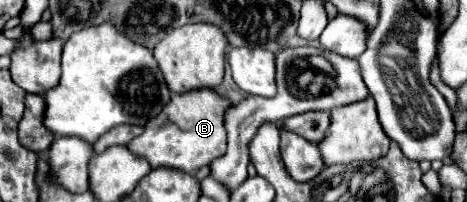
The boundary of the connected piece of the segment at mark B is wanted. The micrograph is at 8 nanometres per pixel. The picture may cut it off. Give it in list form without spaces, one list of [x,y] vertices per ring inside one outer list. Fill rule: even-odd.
[[[197,88],[183,94],[171,94],[169,104],[147,122],[141,136],[129,142],[131,152],[149,160],[153,168],[169,166],[183,172],[197,172],[201,166],[207,166],[209,160],[219,158],[227,148],[225,132],[225,112],[231,108],[231,100],[217,94],[213,88]],[[193,160],[193,162],[179,162]]]

